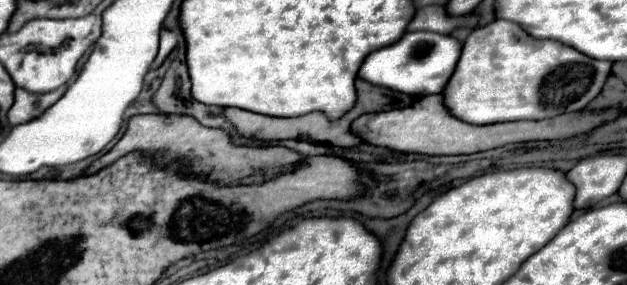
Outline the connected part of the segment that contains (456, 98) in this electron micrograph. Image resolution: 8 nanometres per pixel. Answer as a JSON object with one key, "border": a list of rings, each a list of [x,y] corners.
{"border":[[[496,19],[484,29],[474,29],[464,41],[456,71],[444,89],[444,103],[452,115],[476,125],[556,117],[588,107],[610,69],[610,61],[596,61],[552,39],[536,39],[514,21]]]}

